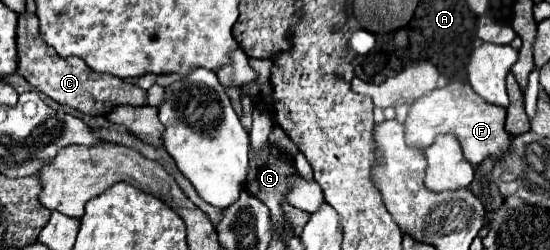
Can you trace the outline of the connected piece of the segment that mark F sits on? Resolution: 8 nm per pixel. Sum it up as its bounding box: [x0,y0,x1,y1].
[404,80,512,166]

